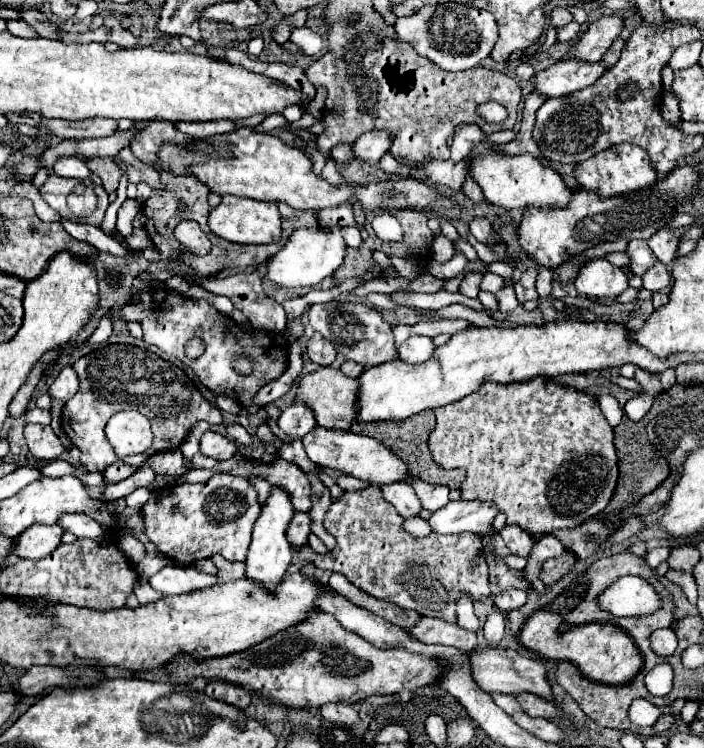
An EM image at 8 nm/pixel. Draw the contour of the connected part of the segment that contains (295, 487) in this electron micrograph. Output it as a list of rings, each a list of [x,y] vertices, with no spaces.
[[[277,458],[271,466],[261,466],[253,470],[237,468],[237,470],[231,470],[231,474],[263,476],[271,484],[281,484],[293,496],[293,506],[297,512],[307,512],[311,508],[311,482],[295,462],[285,462]]]

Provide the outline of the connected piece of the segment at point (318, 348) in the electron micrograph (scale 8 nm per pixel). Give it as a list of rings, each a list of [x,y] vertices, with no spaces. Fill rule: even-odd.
[[[313,334],[309,340],[307,340],[307,356],[311,362],[319,364],[319,366],[331,366],[335,362],[335,348],[321,336],[321,334]]]

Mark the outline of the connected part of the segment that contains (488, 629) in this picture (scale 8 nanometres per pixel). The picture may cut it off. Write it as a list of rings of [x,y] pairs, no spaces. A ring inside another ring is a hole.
[[[493,610],[489,616],[487,616],[487,622],[483,626],[483,632],[485,632],[485,640],[491,644],[491,646],[497,646],[505,634],[505,622],[509,618],[509,610]]]

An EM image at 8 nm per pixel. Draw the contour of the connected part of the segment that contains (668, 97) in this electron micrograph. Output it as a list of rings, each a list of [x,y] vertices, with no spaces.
[[[667,90],[667,92],[665,92],[661,110],[663,110],[663,116],[667,118],[667,122],[669,122],[669,124],[673,124],[673,126],[677,126],[677,124],[679,124],[679,120],[681,120],[681,116],[679,116],[679,100],[675,98],[675,94],[673,94],[671,90]]]

